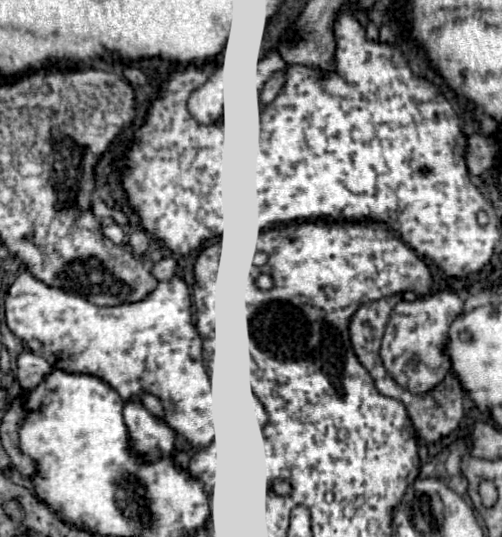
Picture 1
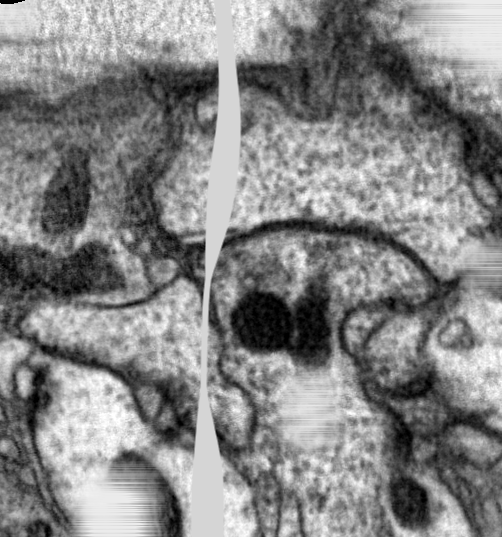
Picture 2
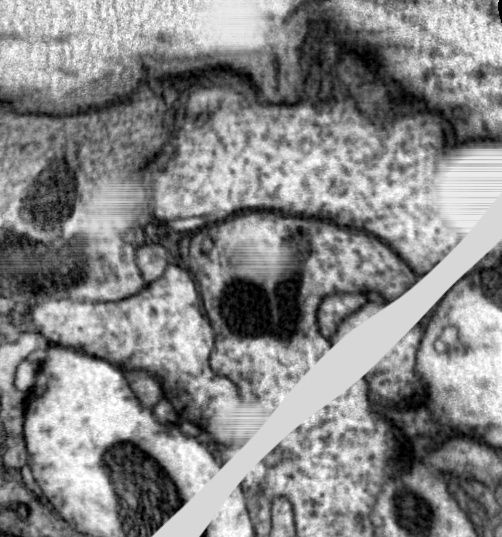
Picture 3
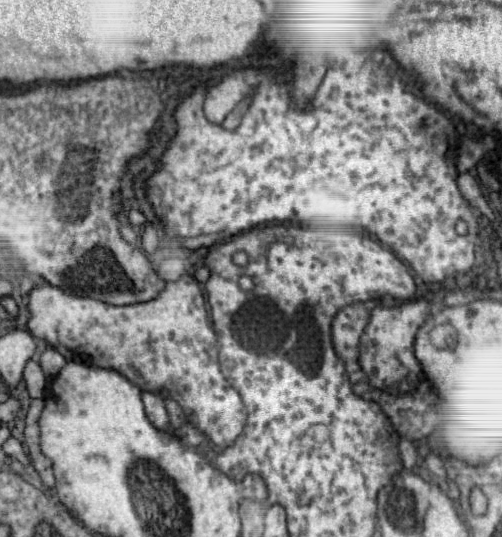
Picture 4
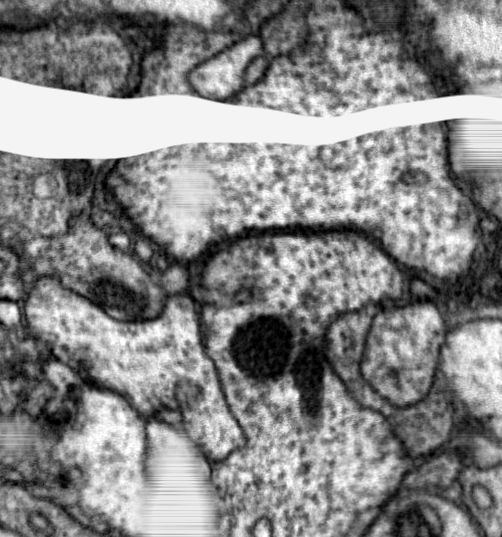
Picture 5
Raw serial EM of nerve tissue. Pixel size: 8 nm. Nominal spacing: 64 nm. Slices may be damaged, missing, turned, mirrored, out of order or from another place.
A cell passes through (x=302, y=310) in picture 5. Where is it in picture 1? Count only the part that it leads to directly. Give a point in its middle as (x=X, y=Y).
(x=311, y=383)

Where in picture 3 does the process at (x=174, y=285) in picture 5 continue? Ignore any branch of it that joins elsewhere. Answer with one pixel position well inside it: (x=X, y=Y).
(x=151, y=261)

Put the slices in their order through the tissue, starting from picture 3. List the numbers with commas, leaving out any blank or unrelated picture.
3, 2, 4, 1, 5

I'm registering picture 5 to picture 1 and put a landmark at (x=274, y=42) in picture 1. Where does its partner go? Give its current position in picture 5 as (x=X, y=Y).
(x=254, y=30)

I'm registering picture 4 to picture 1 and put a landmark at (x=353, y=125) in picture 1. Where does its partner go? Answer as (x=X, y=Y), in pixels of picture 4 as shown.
(x=334, y=126)

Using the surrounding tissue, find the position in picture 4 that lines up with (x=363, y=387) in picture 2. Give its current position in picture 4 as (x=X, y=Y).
(x=354, y=387)

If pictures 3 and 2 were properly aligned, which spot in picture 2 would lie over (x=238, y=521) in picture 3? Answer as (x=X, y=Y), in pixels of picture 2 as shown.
(x=246, y=515)

